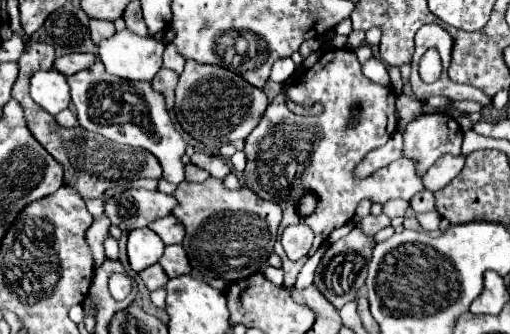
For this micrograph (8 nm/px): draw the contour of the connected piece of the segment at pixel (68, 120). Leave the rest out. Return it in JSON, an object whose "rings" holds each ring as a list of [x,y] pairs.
{"rings":[[[71,109],[61,111],[55,119],[57,119],[57,123],[59,123],[61,127],[75,127],[75,125],[79,125],[79,121],[77,121],[77,117],[75,117],[75,113],[73,113]]]}

